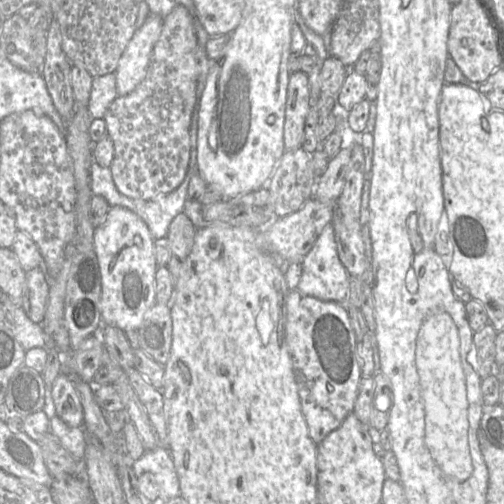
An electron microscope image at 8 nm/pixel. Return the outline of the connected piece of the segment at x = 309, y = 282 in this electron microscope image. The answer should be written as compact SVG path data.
M327 224L323 228L312 249L302 259L301 264L302 275L296 288L300 293L323 301L338 303L343 303L347 299L351 277L338 256L332 224Z

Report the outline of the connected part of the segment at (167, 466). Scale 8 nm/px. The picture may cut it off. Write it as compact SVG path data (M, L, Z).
M158 444L154 449L145 450L138 460L132 461L131 467L137 477L144 472L151 472L155 476L160 501L180 496L174 462L169 450L163 445Z

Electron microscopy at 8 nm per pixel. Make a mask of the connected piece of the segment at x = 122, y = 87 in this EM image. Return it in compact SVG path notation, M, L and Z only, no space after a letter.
M150 13L123 51L114 72L118 97L131 93L145 78L162 22L161 16Z

